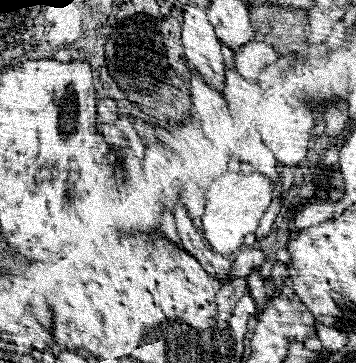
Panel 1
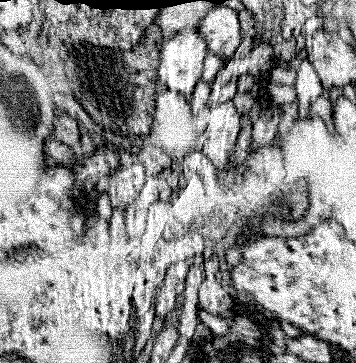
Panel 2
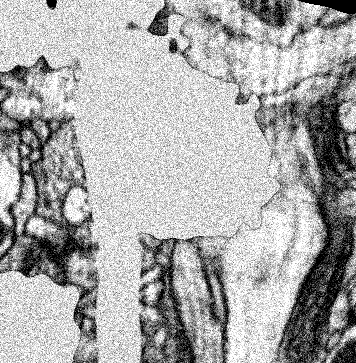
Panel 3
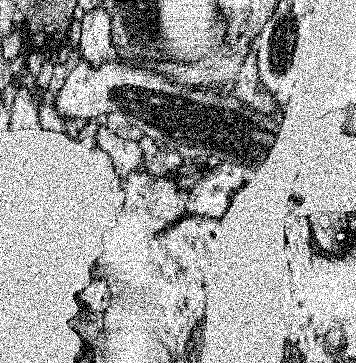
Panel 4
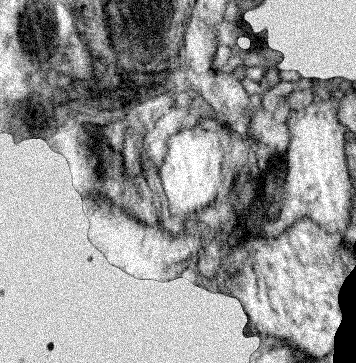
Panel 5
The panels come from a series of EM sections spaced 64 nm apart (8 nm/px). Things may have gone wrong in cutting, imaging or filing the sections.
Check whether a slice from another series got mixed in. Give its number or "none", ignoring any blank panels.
3

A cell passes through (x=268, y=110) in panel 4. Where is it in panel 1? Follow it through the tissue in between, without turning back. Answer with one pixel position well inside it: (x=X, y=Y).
(x=105, y=109)

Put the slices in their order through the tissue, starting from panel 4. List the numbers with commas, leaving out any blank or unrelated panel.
4, 5, 2, 1

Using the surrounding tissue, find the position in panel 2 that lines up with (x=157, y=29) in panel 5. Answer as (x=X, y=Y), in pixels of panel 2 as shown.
(x=120, y=88)

